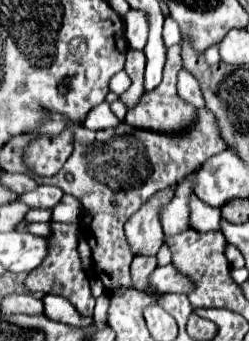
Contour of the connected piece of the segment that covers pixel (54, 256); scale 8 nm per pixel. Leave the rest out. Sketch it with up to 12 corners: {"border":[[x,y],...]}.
{"border":[[52,223],[50,251],[30,287],[66,297],[92,317],[78,225]]}

